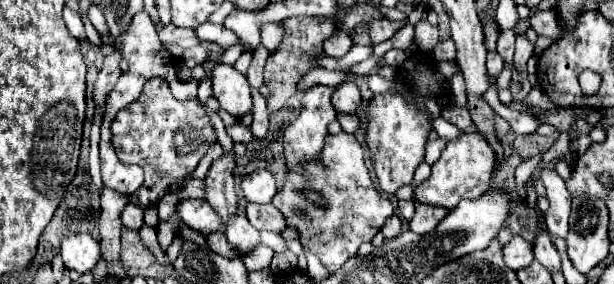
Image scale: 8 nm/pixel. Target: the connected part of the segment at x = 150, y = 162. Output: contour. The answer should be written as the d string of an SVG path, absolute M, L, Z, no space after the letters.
M163 78L149 80L139 100L125 108L125 112L117 114L111 130L119 160L125 164L137 164L145 172L143 186L133 192L133 196L129 196L129 202L143 210L161 200L171 184L183 184L185 178L195 172L209 146L217 140L201 102L197 98L187 102L175 100L169 84Z

